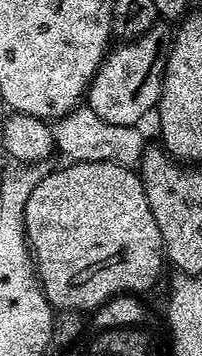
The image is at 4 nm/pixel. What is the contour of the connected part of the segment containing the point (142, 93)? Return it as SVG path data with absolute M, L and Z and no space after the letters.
M157 22L138 39L117 43L117 48L115 45L105 55L100 68L88 84L87 107L106 122L114 122L118 126L139 125L141 123L139 120L151 108L153 111L159 105L160 95L164 89L166 62L172 49L172 38L173 33L169 25Z

